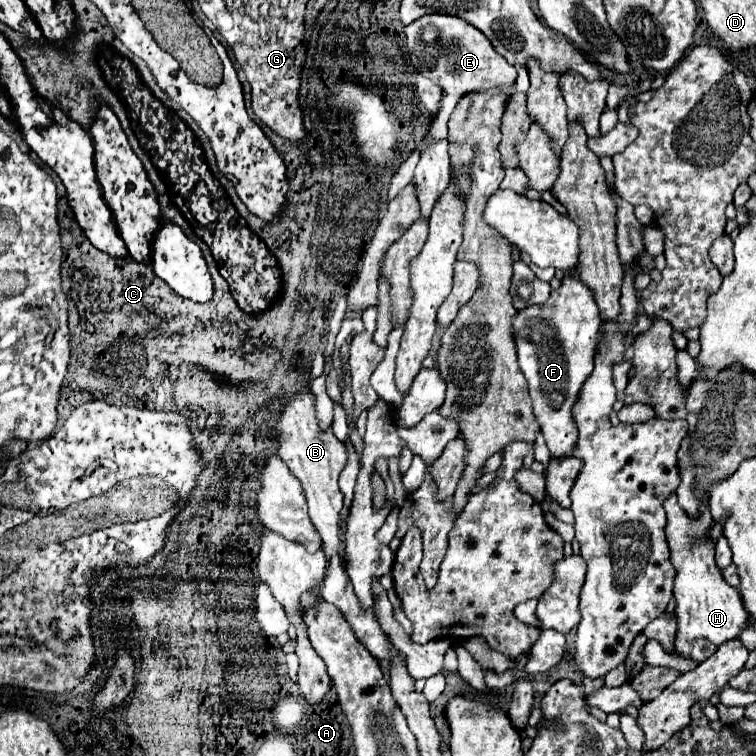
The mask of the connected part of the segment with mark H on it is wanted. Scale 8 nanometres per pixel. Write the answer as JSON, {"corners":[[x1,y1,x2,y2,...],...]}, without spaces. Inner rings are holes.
{"corners":[[697,490,701,496,699,516,689,516,677,502,677,494,673,492,665,502,663,508,667,512,667,542,671,548,671,562,675,566,675,584,673,584,673,598,677,602,675,616,677,616,677,638,675,638,675,652,677,656,691,658,693,662,702,662,713,656,719,644,725,640,733,640,739,636,741,624,747,620,747,612,741,602,741,594,737,588,729,586,715,564,715,544,709,536,709,528,713,524,709,502,703,500,703,492]]}

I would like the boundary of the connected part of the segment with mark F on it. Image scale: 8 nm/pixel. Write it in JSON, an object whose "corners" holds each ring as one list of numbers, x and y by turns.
{"corners":[[565,274,561,286,551,292,549,300,539,306,527,306,513,316,513,334,519,368,529,382,533,412,547,440,551,456,569,456,577,440,573,428,573,400,581,384,593,370,593,352,601,330,601,316,593,290,577,274]]}

